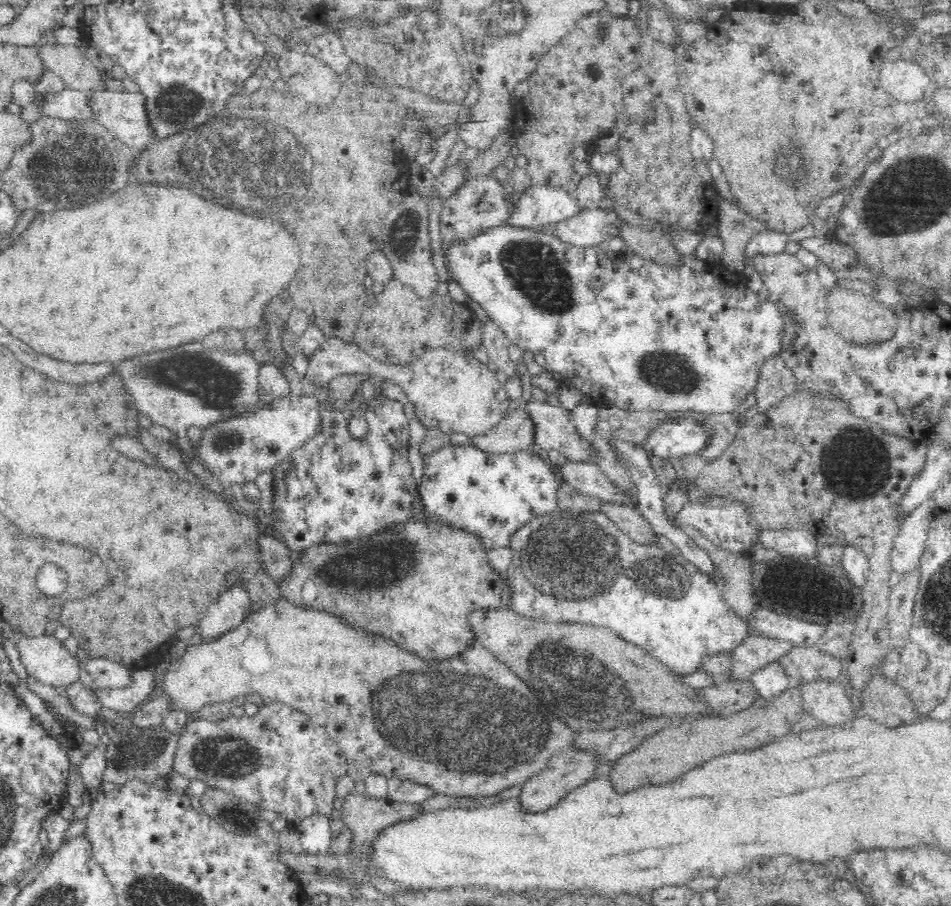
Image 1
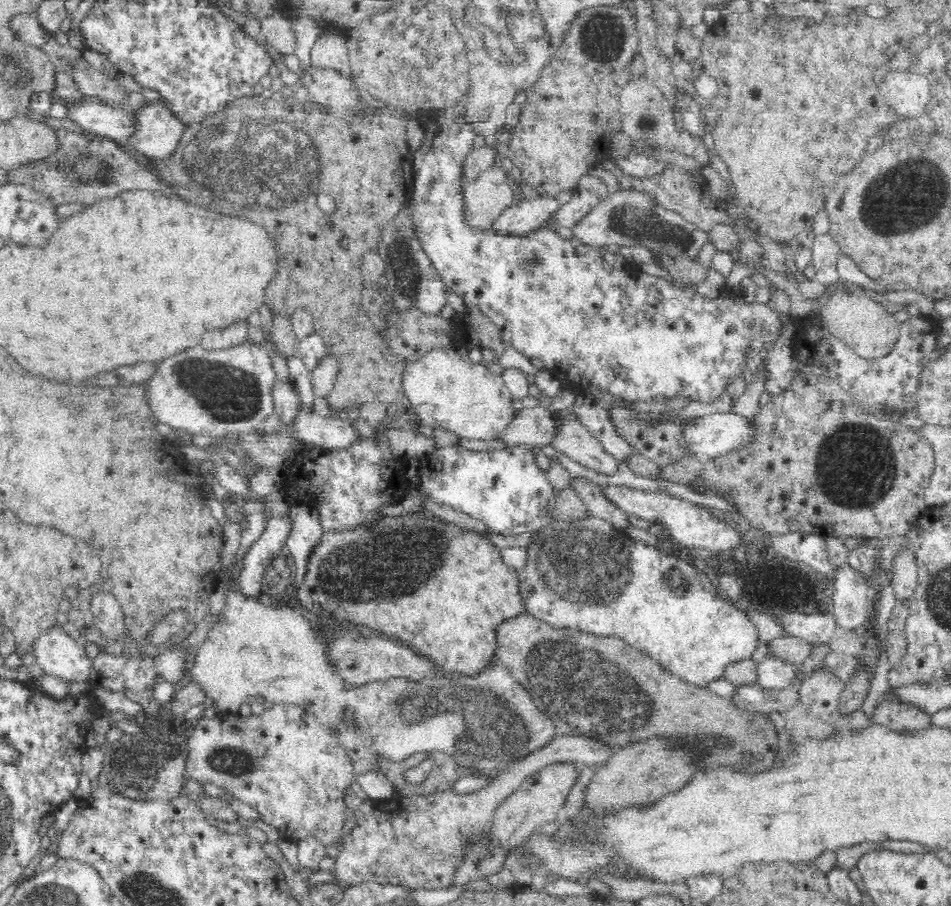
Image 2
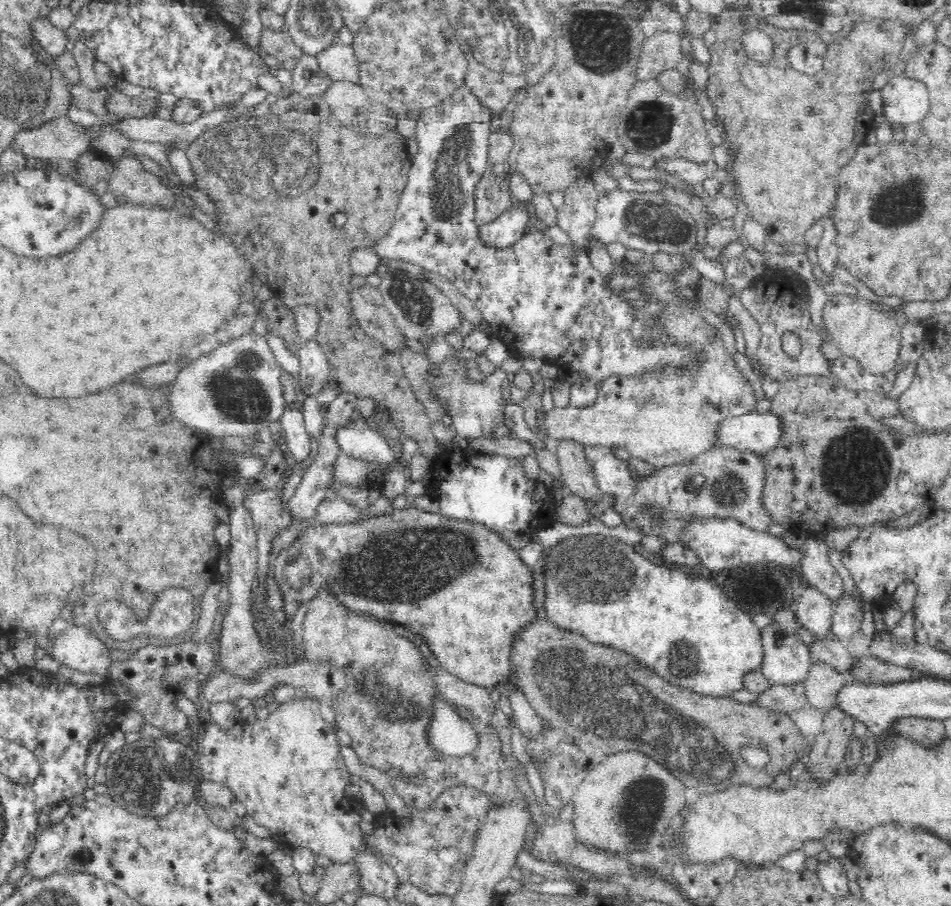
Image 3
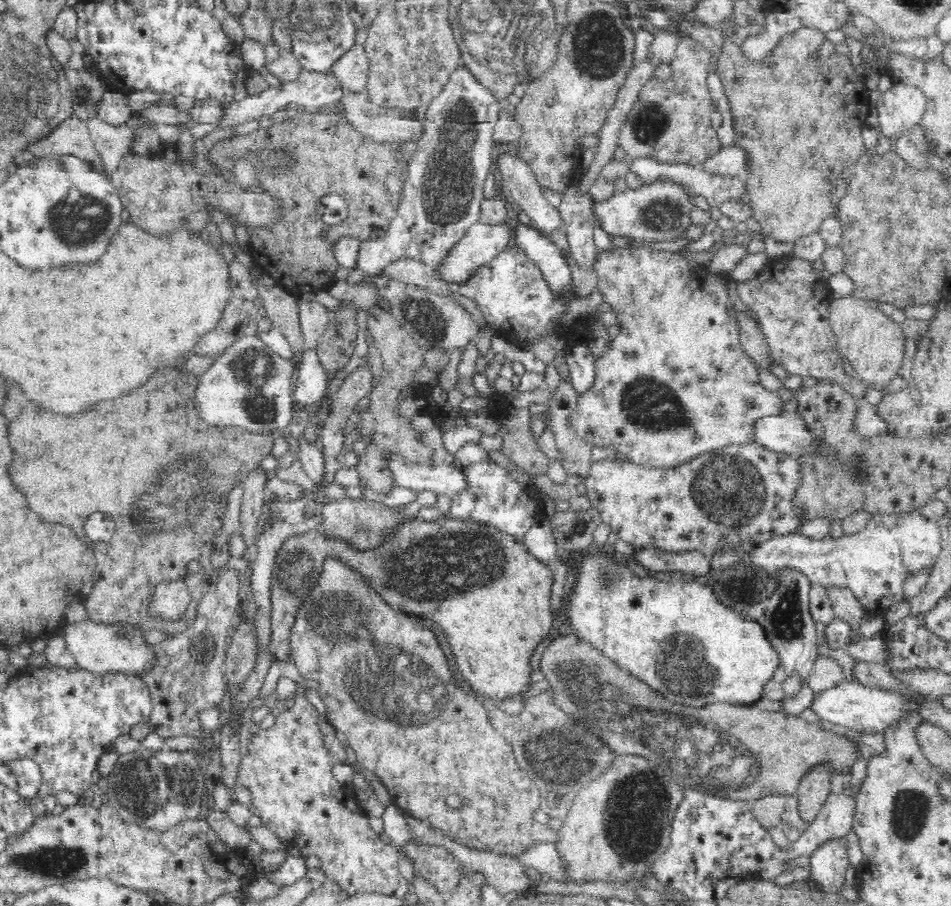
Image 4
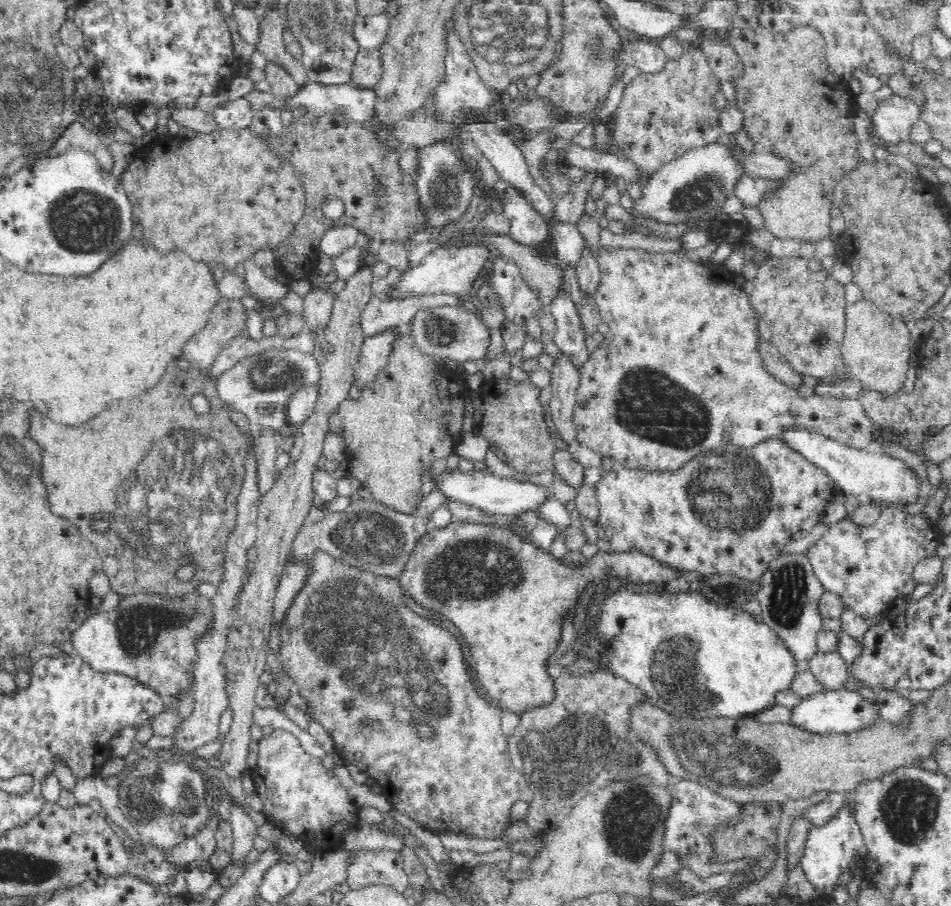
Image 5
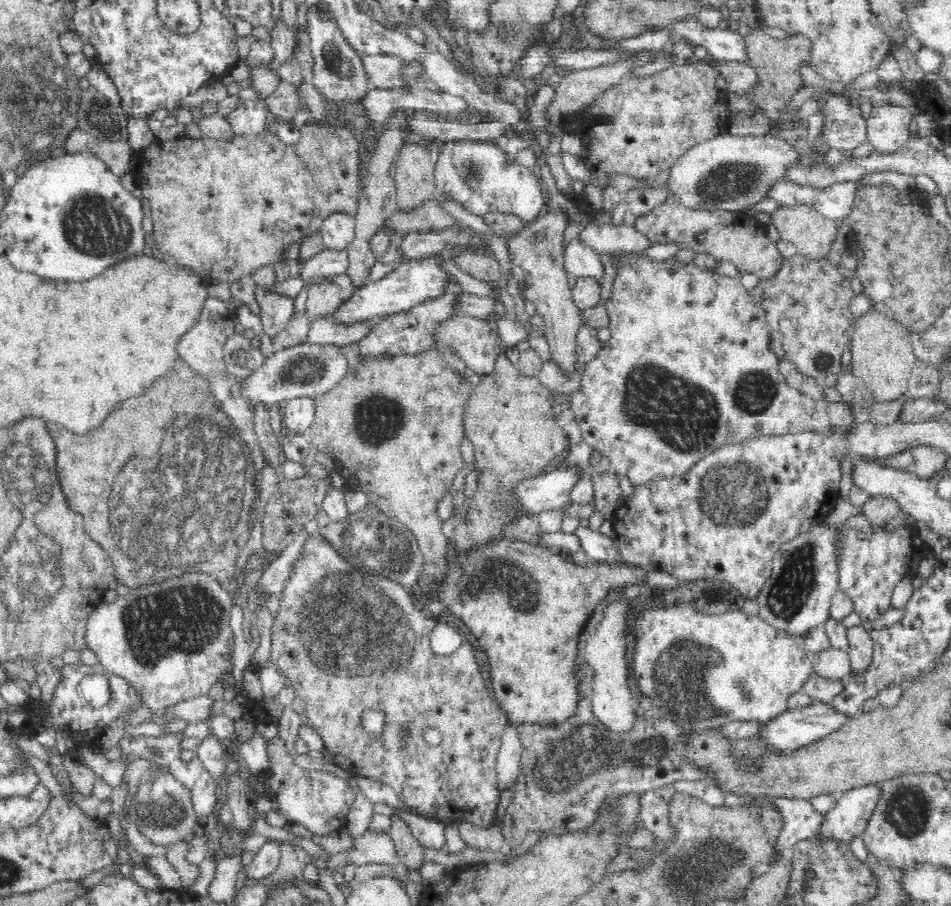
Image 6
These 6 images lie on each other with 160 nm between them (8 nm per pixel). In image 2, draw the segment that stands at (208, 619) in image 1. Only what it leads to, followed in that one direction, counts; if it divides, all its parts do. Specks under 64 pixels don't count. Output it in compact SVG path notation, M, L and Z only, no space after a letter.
M287 513L274 514L267 521L259 539L253 542L242 558L235 587L244 599L254 599L260 592L264 573L273 556L285 552L285 542L292 530L292 520Z

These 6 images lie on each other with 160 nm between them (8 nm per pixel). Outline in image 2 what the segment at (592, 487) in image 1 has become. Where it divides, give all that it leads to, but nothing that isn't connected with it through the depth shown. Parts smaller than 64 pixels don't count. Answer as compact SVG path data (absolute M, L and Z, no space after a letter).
M600 484L598 487L605 498L616 504L624 513L656 522L667 528L670 536L685 548L694 547L712 550L712 552L728 552L740 545L740 540L742 540L742 534L736 529L736 526L720 521L712 515L710 509L679 499L668 492L644 491L625 485L616 486L616 484Z

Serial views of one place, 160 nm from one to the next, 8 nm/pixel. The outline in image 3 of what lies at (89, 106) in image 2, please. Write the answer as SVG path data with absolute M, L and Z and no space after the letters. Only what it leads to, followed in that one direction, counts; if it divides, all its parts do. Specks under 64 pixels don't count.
M232 110L226 112L205 112L199 118L188 125L178 125L170 120L158 117L142 116L142 118L122 118L108 122L107 126L117 132L127 140L136 142L158 142L171 144L172 142L187 141L192 142L202 134L206 128L212 128L220 124L224 118L232 118Z

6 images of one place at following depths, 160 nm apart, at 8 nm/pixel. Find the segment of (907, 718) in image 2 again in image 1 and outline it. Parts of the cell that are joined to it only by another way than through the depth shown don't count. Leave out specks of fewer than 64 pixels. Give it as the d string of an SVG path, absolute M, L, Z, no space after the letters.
M882 673L870 680L861 697L862 715L889 728L910 724L920 716L908 694L895 682L884 680Z

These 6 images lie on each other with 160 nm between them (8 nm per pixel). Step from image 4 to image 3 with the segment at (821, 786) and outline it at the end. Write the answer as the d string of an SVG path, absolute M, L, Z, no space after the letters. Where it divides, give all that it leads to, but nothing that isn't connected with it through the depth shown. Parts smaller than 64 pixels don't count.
M836 706L823 718L823 728L817 735L817 742L810 748L806 763L807 773L814 773L820 781L830 778L843 765L846 746L854 728L854 716Z

